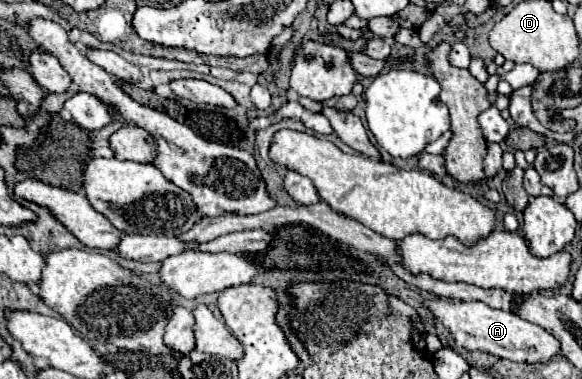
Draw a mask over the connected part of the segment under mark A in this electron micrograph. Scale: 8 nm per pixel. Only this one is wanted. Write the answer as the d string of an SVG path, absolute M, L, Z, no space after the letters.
M444 297L424 299L422 305L450 331L458 349L464 351L486 351L498 359L510 359L516 363L548 363L560 353L560 343L540 325L522 321L516 313L492 309L482 301L452 301Z

